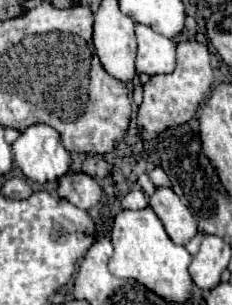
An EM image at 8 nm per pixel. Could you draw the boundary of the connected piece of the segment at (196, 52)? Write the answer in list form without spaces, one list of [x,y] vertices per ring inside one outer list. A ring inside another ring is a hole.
[[[180,41],[176,45],[176,51],[178,51],[176,69],[170,75],[154,75],[144,83],[144,101],[140,103],[136,115],[138,137],[142,141],[152,141],[162,131],[188,123],[196,115],[202,99],[208,95],[214,83],[214,71],[210,67],[210,51],[206,45],[198,41]]]

